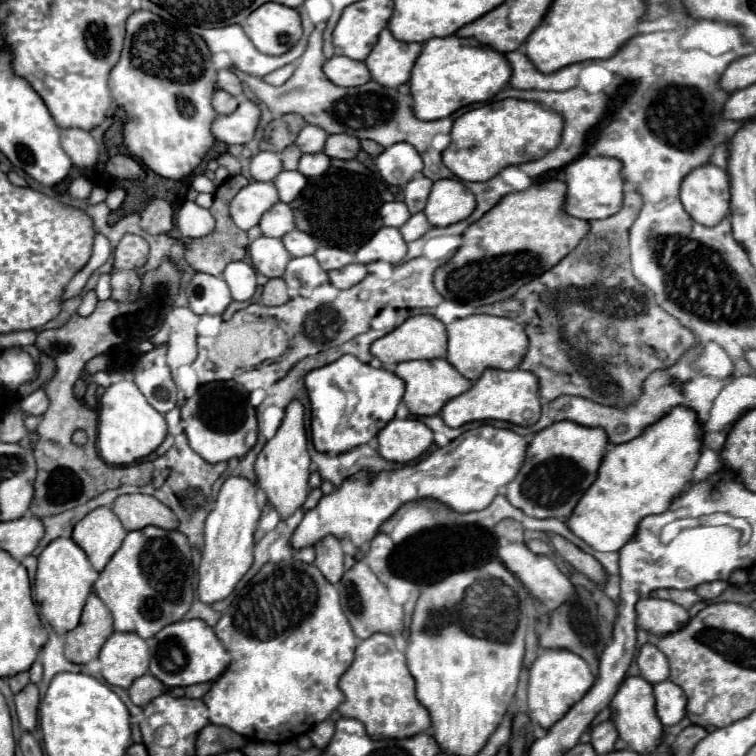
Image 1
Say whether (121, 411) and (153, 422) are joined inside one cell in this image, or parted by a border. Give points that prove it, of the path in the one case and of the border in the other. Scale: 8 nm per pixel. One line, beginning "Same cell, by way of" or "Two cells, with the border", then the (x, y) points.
Same cell, by way of (137, 416)

